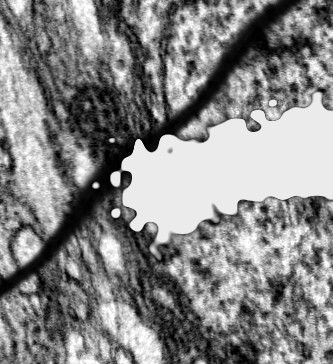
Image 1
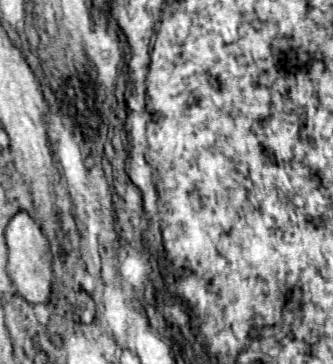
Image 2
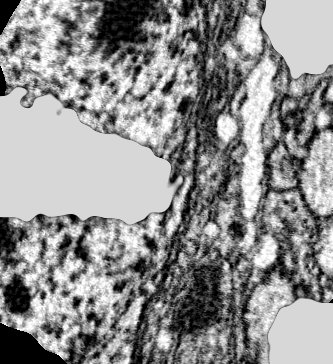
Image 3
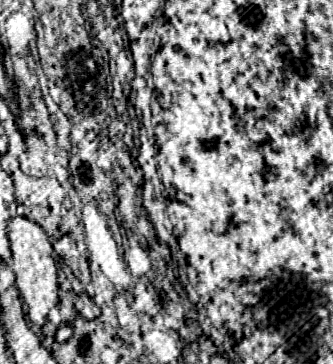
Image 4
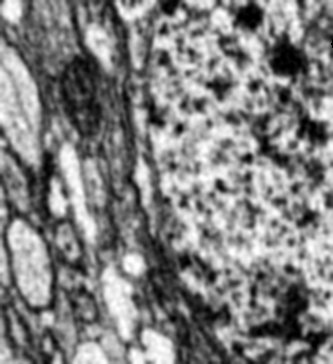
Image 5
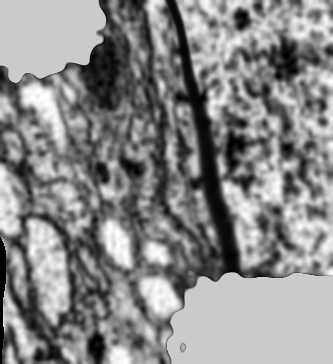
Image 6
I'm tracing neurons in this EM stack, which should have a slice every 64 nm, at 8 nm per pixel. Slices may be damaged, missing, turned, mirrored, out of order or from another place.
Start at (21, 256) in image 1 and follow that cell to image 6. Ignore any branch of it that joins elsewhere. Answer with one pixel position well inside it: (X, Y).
(49, 257)

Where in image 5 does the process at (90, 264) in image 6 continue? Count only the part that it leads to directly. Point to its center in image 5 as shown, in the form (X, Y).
(66, 243)

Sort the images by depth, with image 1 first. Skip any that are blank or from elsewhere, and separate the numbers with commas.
1, 2, 5, 3, 4, 6

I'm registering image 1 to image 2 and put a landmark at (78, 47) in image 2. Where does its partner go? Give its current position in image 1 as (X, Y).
(90, 49)

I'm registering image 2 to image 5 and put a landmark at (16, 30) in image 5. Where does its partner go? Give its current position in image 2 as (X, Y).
(19, 33)

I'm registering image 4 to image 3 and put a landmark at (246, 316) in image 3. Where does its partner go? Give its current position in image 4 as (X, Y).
(35, 88)

